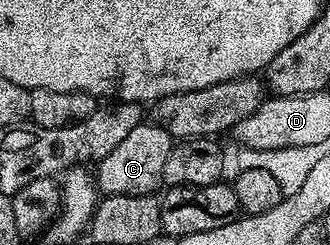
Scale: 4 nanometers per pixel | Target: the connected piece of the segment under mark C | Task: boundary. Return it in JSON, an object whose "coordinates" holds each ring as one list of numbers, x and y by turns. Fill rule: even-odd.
{"coordinates":[[145,121,132,130,121,143,104,159,99,160,94,171,94,182,105,196,109,195,152,195,156,186,161,186,164,166,170,161,174,140,155,122]]}

